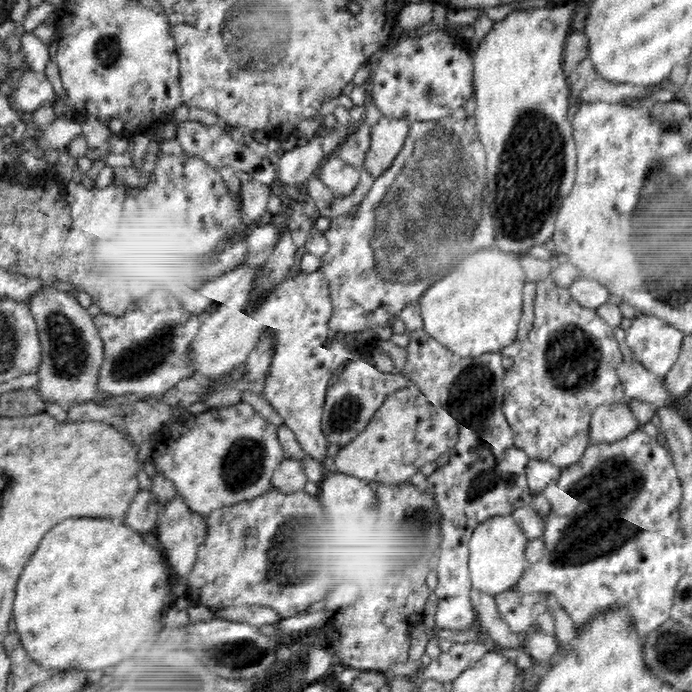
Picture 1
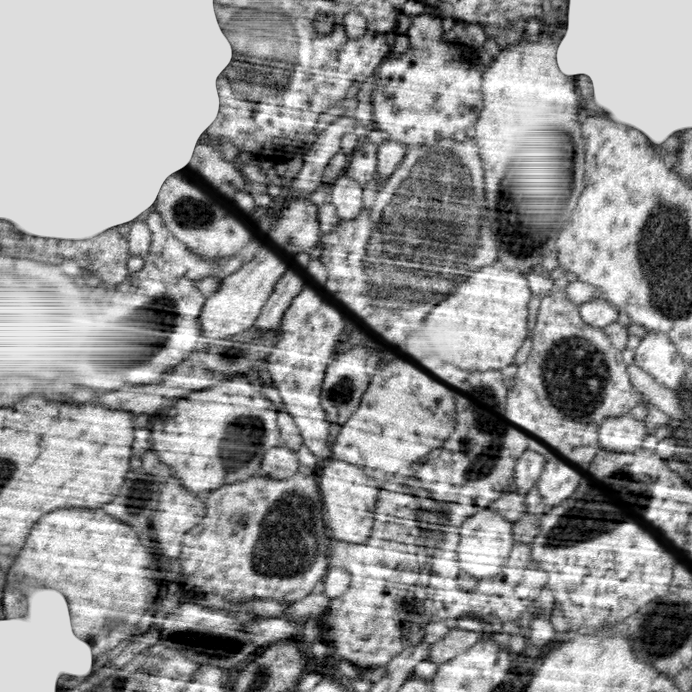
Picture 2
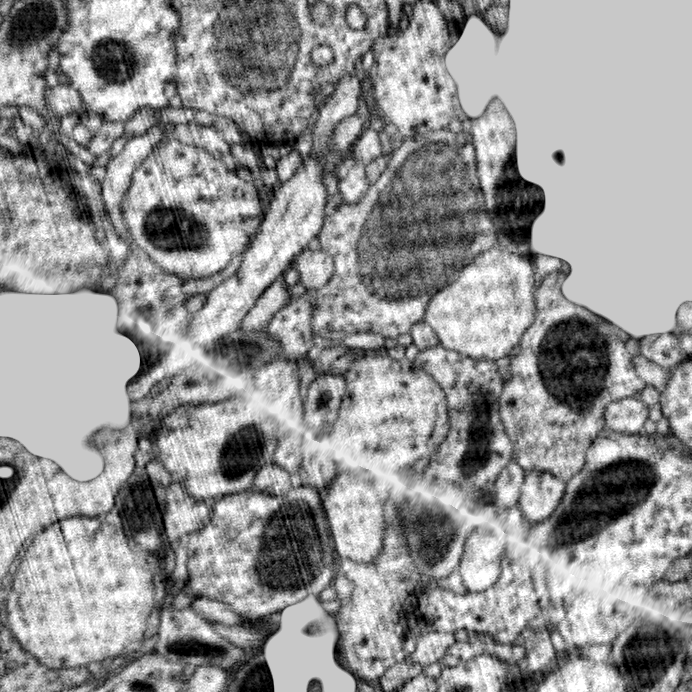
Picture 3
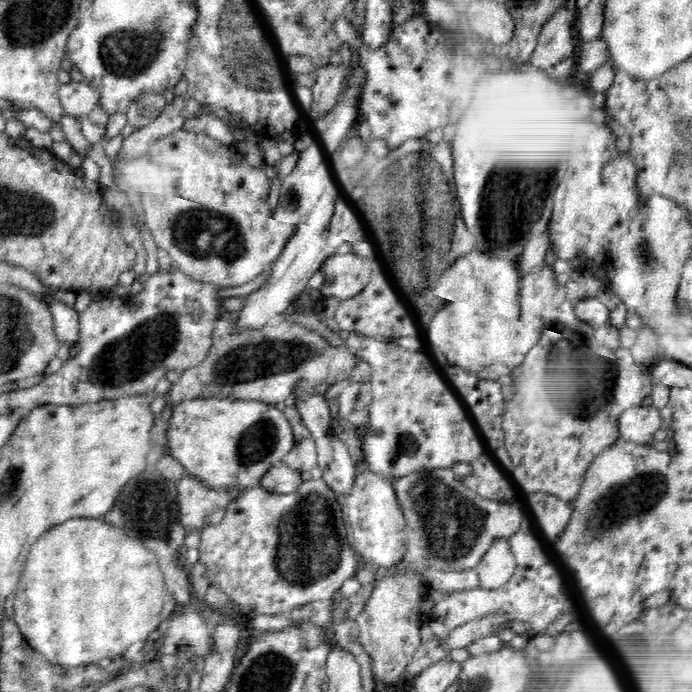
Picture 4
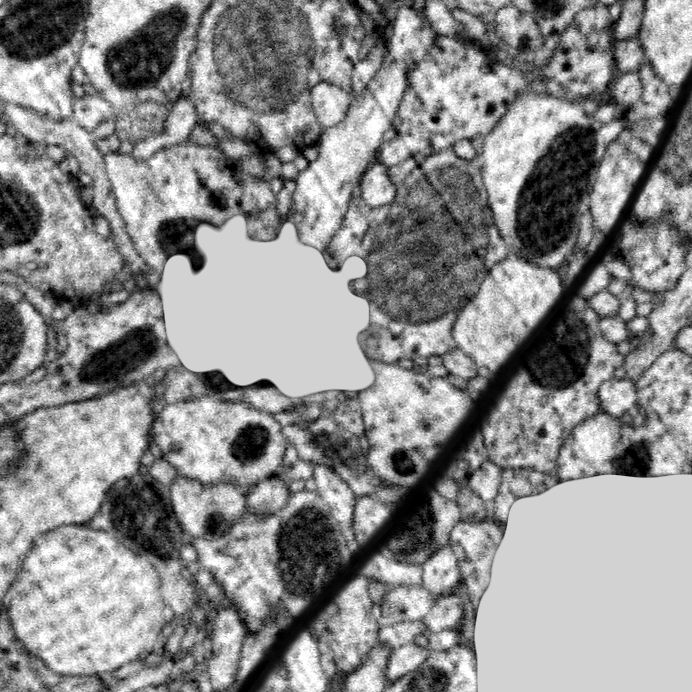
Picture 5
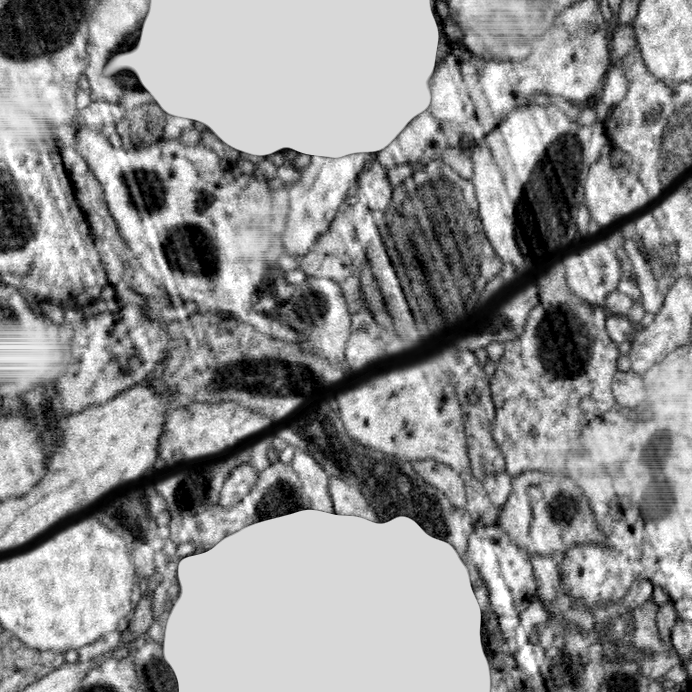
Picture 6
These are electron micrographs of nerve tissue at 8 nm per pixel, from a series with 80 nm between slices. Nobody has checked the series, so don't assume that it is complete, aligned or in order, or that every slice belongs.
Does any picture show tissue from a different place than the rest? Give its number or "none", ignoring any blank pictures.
none

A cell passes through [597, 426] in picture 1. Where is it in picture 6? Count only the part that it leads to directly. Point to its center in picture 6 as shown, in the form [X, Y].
[629, 392]

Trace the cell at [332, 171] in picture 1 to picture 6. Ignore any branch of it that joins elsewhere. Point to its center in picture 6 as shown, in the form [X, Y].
[375, 190]

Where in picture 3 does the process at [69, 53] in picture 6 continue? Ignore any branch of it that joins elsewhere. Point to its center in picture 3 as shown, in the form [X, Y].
[18, 53]

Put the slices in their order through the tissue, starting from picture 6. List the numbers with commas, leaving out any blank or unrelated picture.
6, 5, 4, 3, 2, 1

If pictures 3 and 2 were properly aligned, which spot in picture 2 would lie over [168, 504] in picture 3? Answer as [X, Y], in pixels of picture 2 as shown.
[166, 494]

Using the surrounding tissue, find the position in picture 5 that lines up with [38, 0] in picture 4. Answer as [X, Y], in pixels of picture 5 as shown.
[42, 11]

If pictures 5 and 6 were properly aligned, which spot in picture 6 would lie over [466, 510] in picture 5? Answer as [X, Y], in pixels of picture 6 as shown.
[483, 515]

